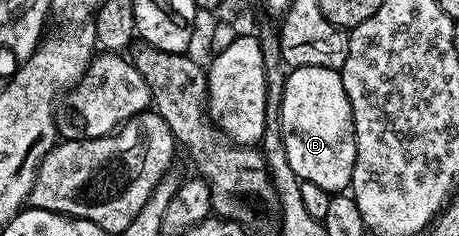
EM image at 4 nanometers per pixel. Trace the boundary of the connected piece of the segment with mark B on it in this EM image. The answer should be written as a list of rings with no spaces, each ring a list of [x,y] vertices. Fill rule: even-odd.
[[[303,66],[292,69],[286,75],[281,99],[281,137],[283,150],[287,150],[287,162],[291,162],[291,170],[295,170],[298,180],[315,182],[315,186],[323,186],[323,190],[331,194],[344,193],[352,185],[357,157],[355,126],[351,114],[351,102],[343,90],[338,69]]]

